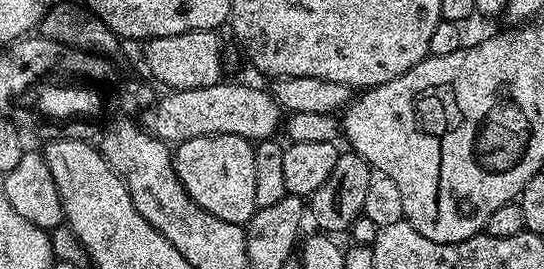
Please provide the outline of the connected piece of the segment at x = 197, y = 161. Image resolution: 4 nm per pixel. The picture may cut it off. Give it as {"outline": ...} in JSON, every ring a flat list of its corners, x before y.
{"outline":[[210,134,178,143,173,150,173,161,185,192,197,205,229,224,243,226,257,209,253,185,257,180,253,169,254,155,254,145,246,138]]}

